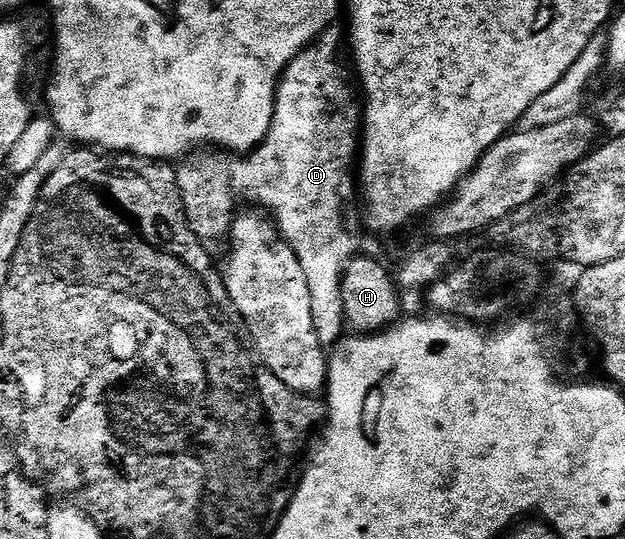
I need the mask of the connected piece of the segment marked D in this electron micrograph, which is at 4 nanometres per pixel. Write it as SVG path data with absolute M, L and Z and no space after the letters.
M332 25L315 40L311 46L296 57L295 60L283 70L283 77L279 80L279 85L275 89L275 112L273 113L273 121L269 127L269 133L263 138L259 146L254 151L246 152L242 156L240 163L236 162L231 168L231 184L234 185L236 192L240 196L243 195L248 199L248 204L258 205L264 212L269 213L273 220L274 227L280 239L284 243L288 243L293 249L293 253L297 253L297 257L301 261L301 265L305 269L305 277L311 286L311 300L313 301L313 329L317 333L317 337L324 345L335 345L344 338L345 320L343 317L343 302L341 301L341 281L345 269L356 258L355 251L355 235L351 232L351 227L347 224L347 198L351 195L351 187L353 191L353 168L357 163L357 152L361 147L361 99L357 94L357 87L354 82L347 83L347 75L343 72L343 59L339 56L339 50L344 50L345 35L338 31L338 26Z

